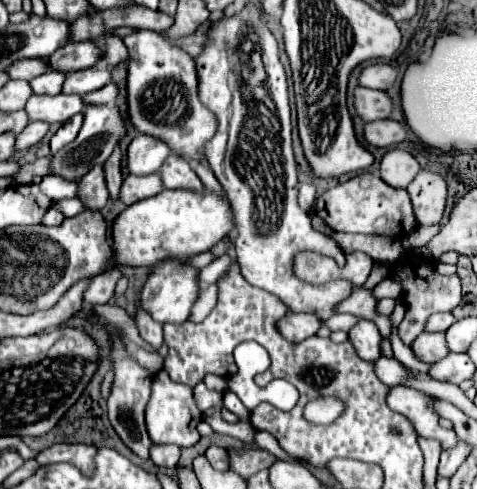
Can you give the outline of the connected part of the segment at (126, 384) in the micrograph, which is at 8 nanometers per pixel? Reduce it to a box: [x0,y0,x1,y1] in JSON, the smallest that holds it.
[108,338,152,460]

